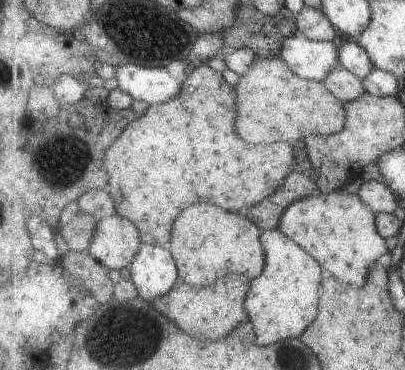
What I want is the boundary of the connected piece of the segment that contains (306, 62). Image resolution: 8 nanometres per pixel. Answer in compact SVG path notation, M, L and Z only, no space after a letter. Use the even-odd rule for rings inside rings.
M304 35L283 41L280 57L300 76L324 82L340 66L340 40L311 40Z

